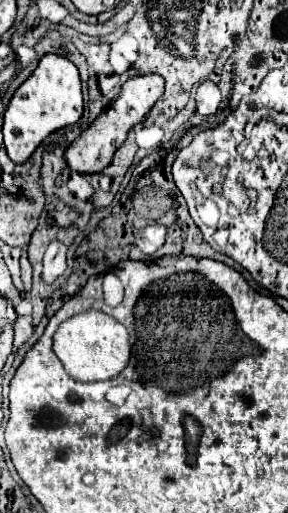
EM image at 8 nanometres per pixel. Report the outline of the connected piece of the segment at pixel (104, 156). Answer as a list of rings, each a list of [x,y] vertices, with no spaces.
[[[146,74],[146,76],[134,76],[130,78],[122,90],[120,96],[98,114],[98,118],[64,150],[66,164],[70,170],[78,170],[82,174],[98,174],[102,172],[110,162],[114,152],[124,144],[126,134],[132,126],[144,120],[144,116],[150,112],[150,108],[158,102],[158,98],[164,94],[164,78],[158,74]]]

